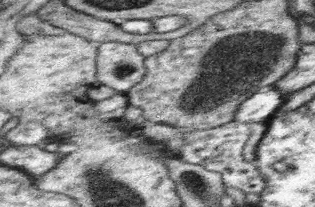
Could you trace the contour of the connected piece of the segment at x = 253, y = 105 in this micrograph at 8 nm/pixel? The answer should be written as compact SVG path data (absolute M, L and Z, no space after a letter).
M268 87L266 91L256 91L240 106L236 120L248 124L268 123L285 101L284 94L277 87Z

